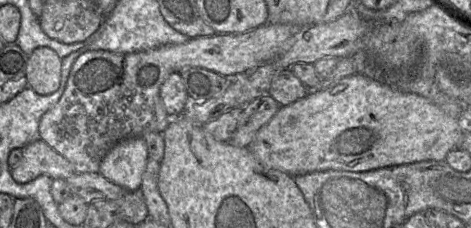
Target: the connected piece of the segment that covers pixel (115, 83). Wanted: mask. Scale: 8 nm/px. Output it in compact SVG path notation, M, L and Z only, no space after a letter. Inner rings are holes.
M267 22L245 33L215 33L141 52L86 52L72 65L59 101L42 115L40 139L65 157L77 173L99 172L101 160L117 142L166 129L171 117L160 98L160 87L171 73L200 67L233 77L275 60L291 47L298 30L292 25Z

